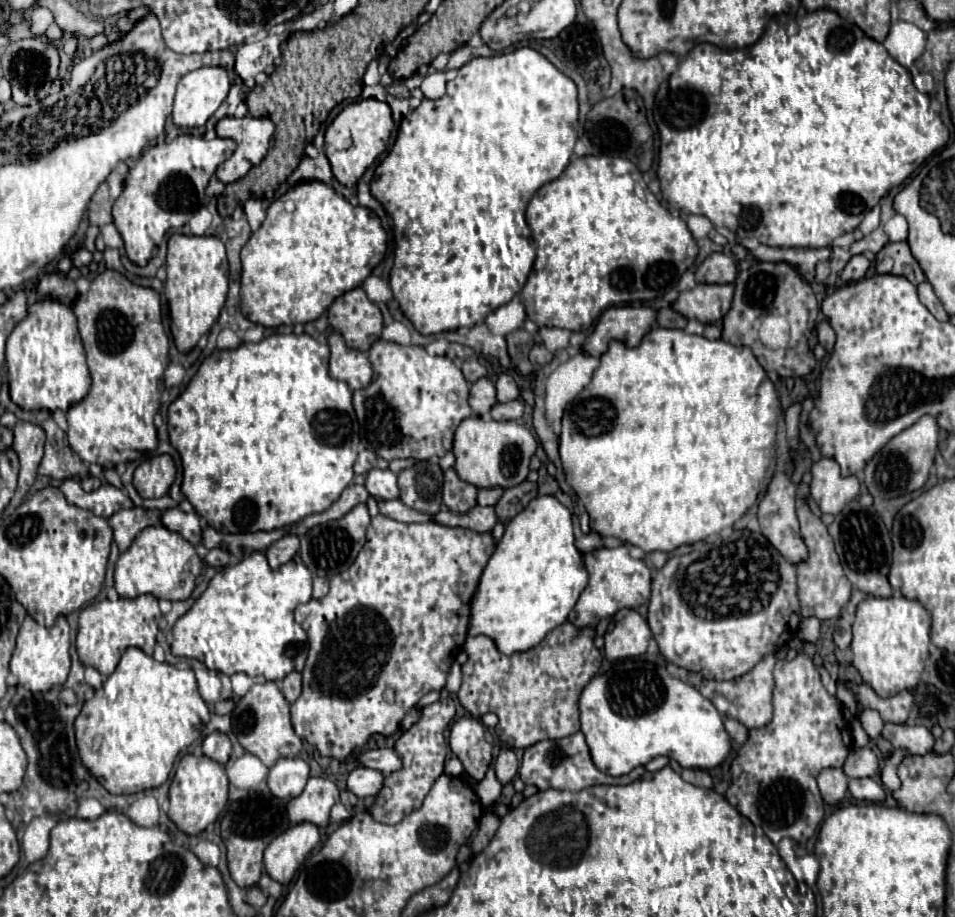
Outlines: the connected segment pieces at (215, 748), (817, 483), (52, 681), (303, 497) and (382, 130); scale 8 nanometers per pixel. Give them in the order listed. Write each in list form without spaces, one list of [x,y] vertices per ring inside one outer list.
[[[211,733],[211,735],[207,735],[205,741],[203,741],[203,753],[209,759],[225,765],[229,761],[229,753],[231,753],[229,737],[225,733]]]
[[[823,457],[811,467],[811,497],[823,513],[837,515],[849,501],[859,495],[857,477],[841,477],[839,465],[833,459]]]
[[[61,615],[53,627],[43,627],[31,617],[25,617],[19,635],[17,635],[17,647],[13,651],[11,659],[11,673],[17,675],[19,685],[25,689],[37,693],[37,691],[49,691],[53,685],[63,685],[69,675],[69,625],[65,617]]]
[[[273,333],[259,343],[241,343],[237,349],[213,351],[197,369],[195,377],[189,381],[185,391],[169,405],[167,413],[167,431],[171,445],[179,451],[183,463],[183,485],[181,491],[193,505],[199,517],[207,521],[209,527],[221,533],[249,533],[249,531],[273,531],[301,521],[307,515],[321,513],[329,509],[341,495],[341,491],[353,481],[353,463],[357,459],[359,445],[359,427],[355,419],[355,411],[351,405],[351,389],[341,381],[329,377],[327,369],[329,347],[315,341],[311,335],[281,335]]]
[[[363,99],[359,103],[353,103],[345,107],[333,123],[327,127],[325,133],[325,155],[331,163],[333,175],[341,185],[353,187],[365,169],[385,151],[385,141],[389,139],[393,129],[393,119],[391,119],[391,109],[387,103],[377,101],[377,99]]]

